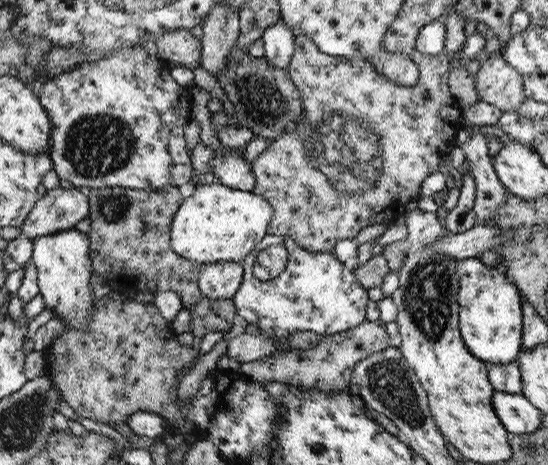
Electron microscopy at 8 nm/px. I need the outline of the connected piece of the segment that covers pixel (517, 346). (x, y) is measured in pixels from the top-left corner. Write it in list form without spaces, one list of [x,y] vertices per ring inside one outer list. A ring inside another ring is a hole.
[[[477,257],[462,259],[456,265],[460,278],[459,330],[468,340],[468,348],[489,363],[511,363],[519,356],[523,346],[523,298],[520,288],[506,273],[492,265],[484,264]]]

